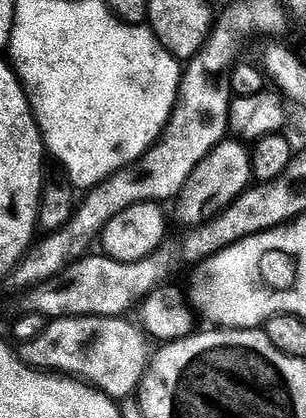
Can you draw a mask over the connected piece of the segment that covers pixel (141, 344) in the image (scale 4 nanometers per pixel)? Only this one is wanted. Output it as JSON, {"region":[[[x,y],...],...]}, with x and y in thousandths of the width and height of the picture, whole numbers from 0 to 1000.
{"region":[[[261,754],[242,763],[180,763],[150,770],[141,797],[127,797],[127,806],[65,823],[62,856],[85,878],[131,883],[150,892],[209,892],[216,900],[248,902],[314,926],[373,959],[418,955],[458,928],[461,904],[487,878],[493,821],[451,775],[444,782],[415,766],[418,761],[408,758],[366,763],[320,754]]]}

